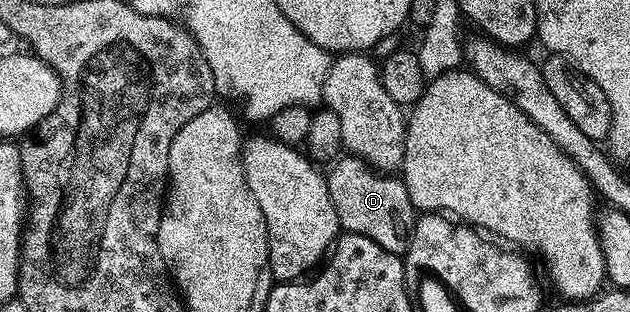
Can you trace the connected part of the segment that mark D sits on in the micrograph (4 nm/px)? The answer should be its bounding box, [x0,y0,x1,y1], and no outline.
[325,155,417,255]

